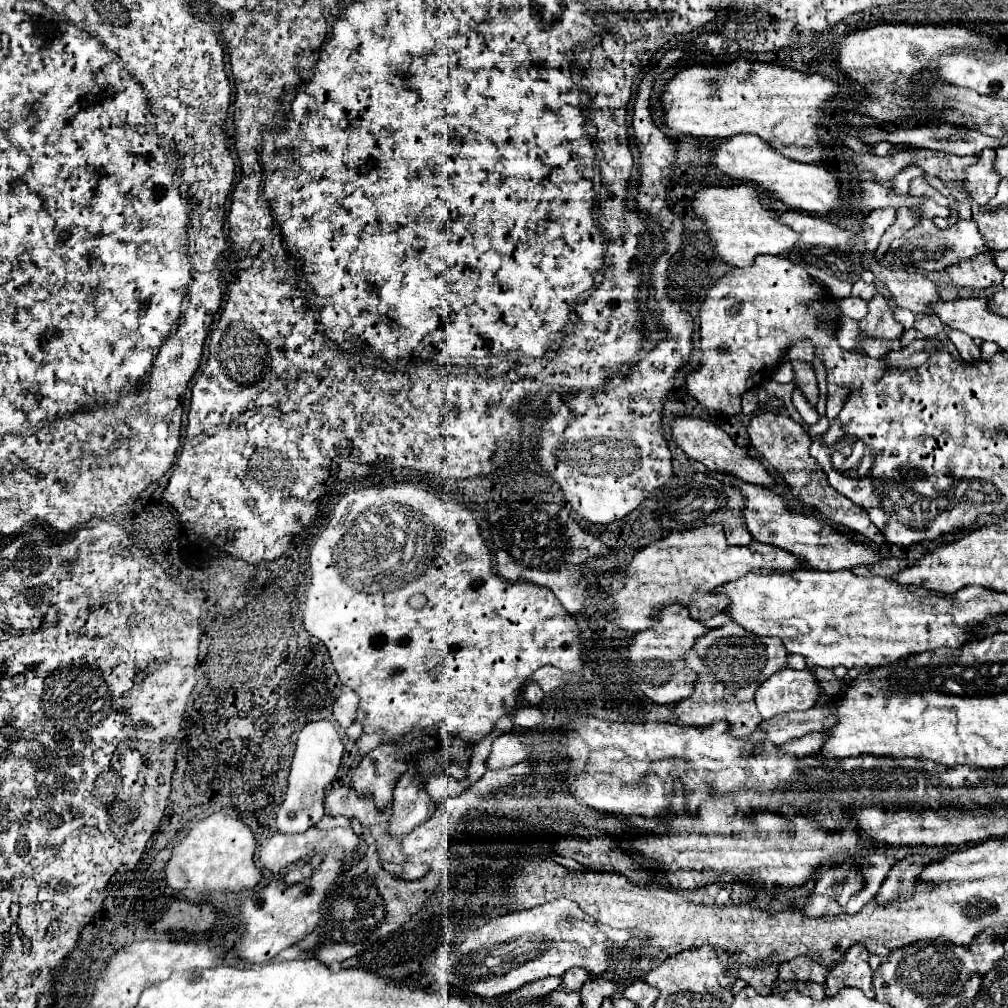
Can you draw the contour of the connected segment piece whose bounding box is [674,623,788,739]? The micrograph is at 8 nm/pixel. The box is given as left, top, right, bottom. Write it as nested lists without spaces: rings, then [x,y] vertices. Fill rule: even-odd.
[[[736,623],[712,629],[684,655],[686,665],[698,673],[698,681],[692,697],[674,705],[676,717],[680,723],[694,727],[710,727],[714,721],[724,719],[732,725],[732,735],[746,739],[764,721],[754,703],[756,687],[764,683],[768,675],[782,671],[786,657],[788,651],[776,637],[752,637]]]

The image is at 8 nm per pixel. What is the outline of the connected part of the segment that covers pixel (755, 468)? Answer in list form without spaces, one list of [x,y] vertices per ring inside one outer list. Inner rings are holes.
[[[678,417],[672,421],[672,439],[684,449],[684,453],[706,465],[708,471],[720,471],[720,473],[730,473],[736,479],[744,481],[744,483],[752,483],[752,485],[760,485],[760,487],[772,487],[776,485],[774,477],[766,471],[766,467],[762,465],[760,459],[754,459],[748,455],[746,449],[738,447],[732,437],[714,421],[704,421],[704,419],[692,419],[692,417]]]

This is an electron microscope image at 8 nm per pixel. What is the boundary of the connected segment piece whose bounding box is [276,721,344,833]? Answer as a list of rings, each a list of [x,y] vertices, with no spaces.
[[[314,721],[302,729],[302,745],[292,761],[292,773],[288,783],[292,785],[292,811],[278,811],[276,827],[278,831],[298,833],[316,825],[324,817],[324,791],[334,781],[340,759],[342,759],[342,739],[332,721]]]

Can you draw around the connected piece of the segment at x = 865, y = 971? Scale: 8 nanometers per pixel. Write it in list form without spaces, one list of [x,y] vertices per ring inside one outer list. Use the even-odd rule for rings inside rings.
[[[852,945],[844,959],[832,965],[826,977],[826,995],[834,997],[842,987],[858,987],[868,999],[874,997],[872,969],[868,963],[868,949],[864,945]]]

